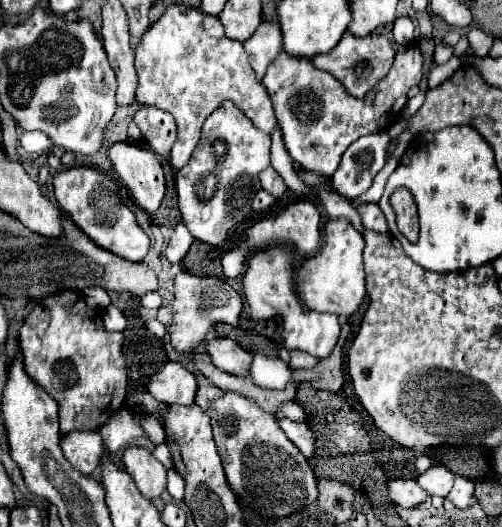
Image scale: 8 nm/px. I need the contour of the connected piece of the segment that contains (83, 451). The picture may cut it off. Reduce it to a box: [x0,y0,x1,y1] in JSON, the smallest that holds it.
[60,430,104,474]

